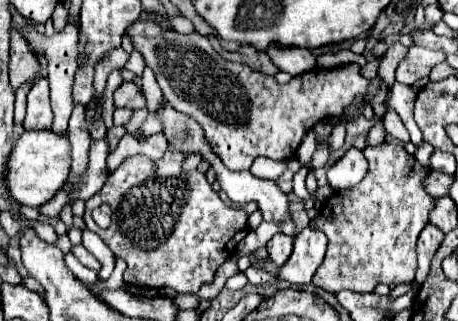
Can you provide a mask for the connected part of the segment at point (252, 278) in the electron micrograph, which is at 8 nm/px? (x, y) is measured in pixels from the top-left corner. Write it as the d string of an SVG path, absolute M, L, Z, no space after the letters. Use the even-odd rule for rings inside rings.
M248 268L244 274L246 274L246 278L248 278L250 284L264 284L264 282L270 282L270 280L276 278L272 274L264 272L264 270L254 270L254 268Z

